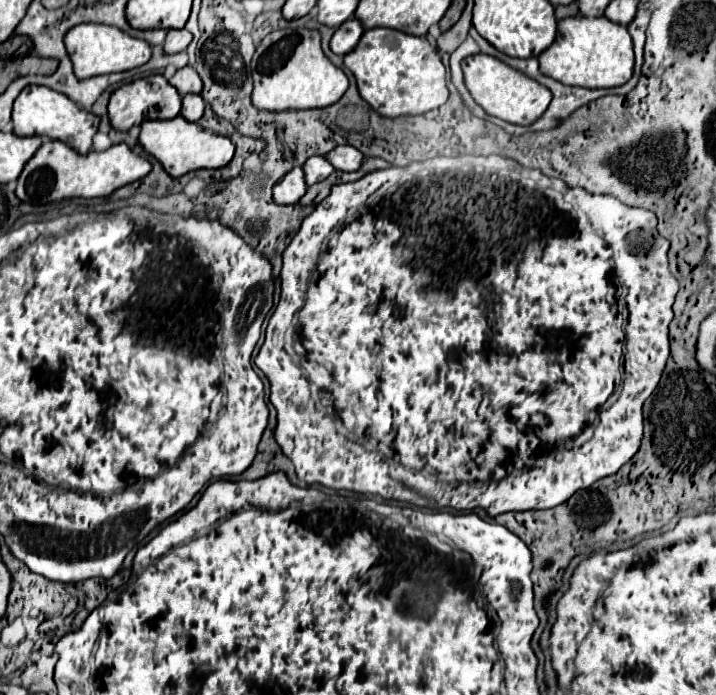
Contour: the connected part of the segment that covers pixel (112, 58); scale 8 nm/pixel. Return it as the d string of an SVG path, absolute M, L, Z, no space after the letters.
M86 22L86 24L78 24L78 26L70 28L64 38L64 44L66 44L68 56L74 64L74 74L80 80L90 78L90 76L98 76L98 74L132 70L132 68L146 64L152 56L152 46L146 40L132 38L130 34L126 34L124 30L120 30L116 26L94 24L94 22Z

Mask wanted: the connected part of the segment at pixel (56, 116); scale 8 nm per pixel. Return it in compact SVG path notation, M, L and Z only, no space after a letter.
M26 86L14 102L12 122L16 136L48 136L54 140L66 140L66 144L78 148L78 152L90 152L100 118L80 108L62 92L56 92L46 86Z

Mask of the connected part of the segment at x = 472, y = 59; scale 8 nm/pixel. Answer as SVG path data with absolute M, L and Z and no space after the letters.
M474 54L462 60L462 70L464 70L464 82L466 88L470 90L472 98L490 114L500 120L520 124L520 126L530 126L536 122L548 108L552 94L546 90L542 84L536 80L530 80L522 72L516 72L508 64L500 62L494 56L488 54Z

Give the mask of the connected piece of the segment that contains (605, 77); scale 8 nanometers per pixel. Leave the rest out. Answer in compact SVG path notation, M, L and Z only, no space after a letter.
M570 16L558 22L556 40L546 52L538 56L540 68L546 76L568 86L586 88L614 88L626 84L634 74L634 52L628 28L608 18Z

